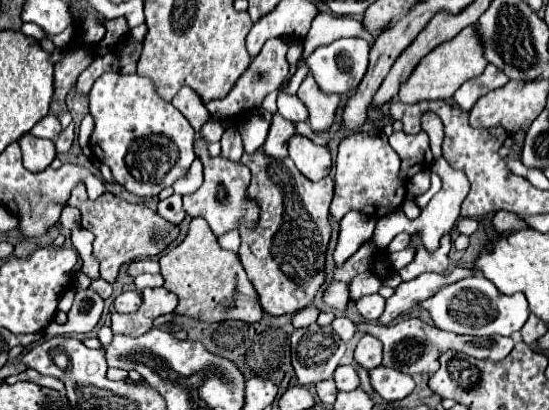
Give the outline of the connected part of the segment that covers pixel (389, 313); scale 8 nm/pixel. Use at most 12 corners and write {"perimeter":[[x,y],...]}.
{"perimeter":[[474,269],[448,275],[426,273],[400,283],[396,291],[382,285],[386,299],[380,325],[432,297],[440,287],[470,277]]}

